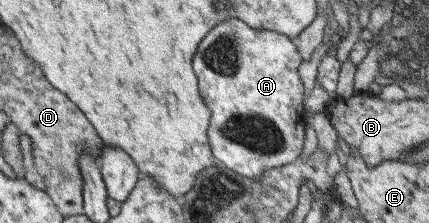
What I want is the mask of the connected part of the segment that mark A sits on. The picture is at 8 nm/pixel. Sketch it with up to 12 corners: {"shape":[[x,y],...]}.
{"shape":[[227,19],[193,57],[217,164],[297,161],[300,53]]}

